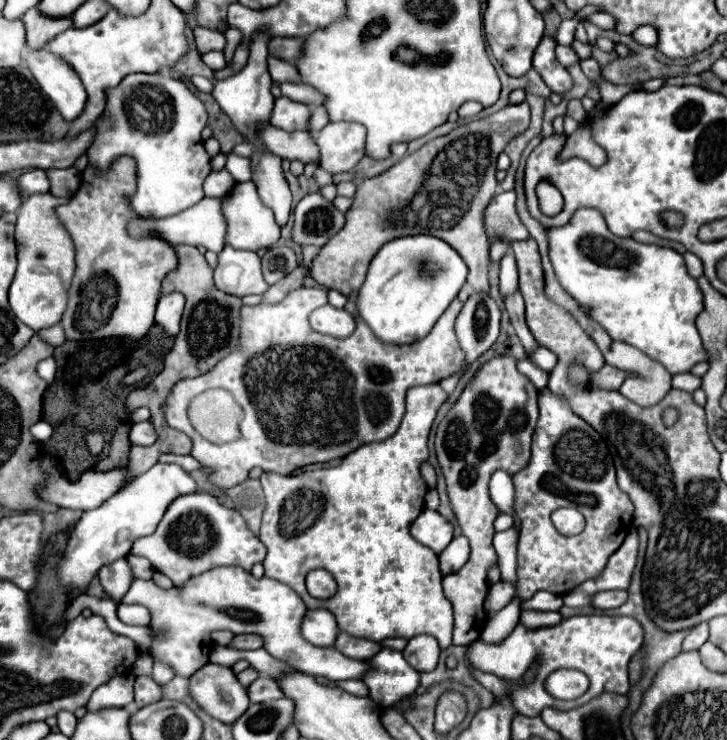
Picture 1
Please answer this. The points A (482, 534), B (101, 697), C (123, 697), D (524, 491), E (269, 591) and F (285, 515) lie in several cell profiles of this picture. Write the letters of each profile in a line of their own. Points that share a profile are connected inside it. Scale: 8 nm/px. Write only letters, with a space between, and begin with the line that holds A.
A
B C
D
E
F

